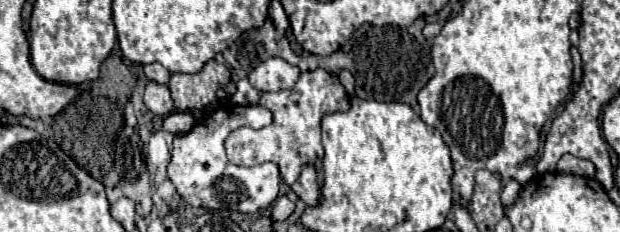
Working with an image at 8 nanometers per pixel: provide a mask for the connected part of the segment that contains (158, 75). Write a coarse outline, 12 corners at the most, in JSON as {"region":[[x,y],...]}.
{"region":[[161,63],[145,65],[151,81],[167,83],[171,73]]}

